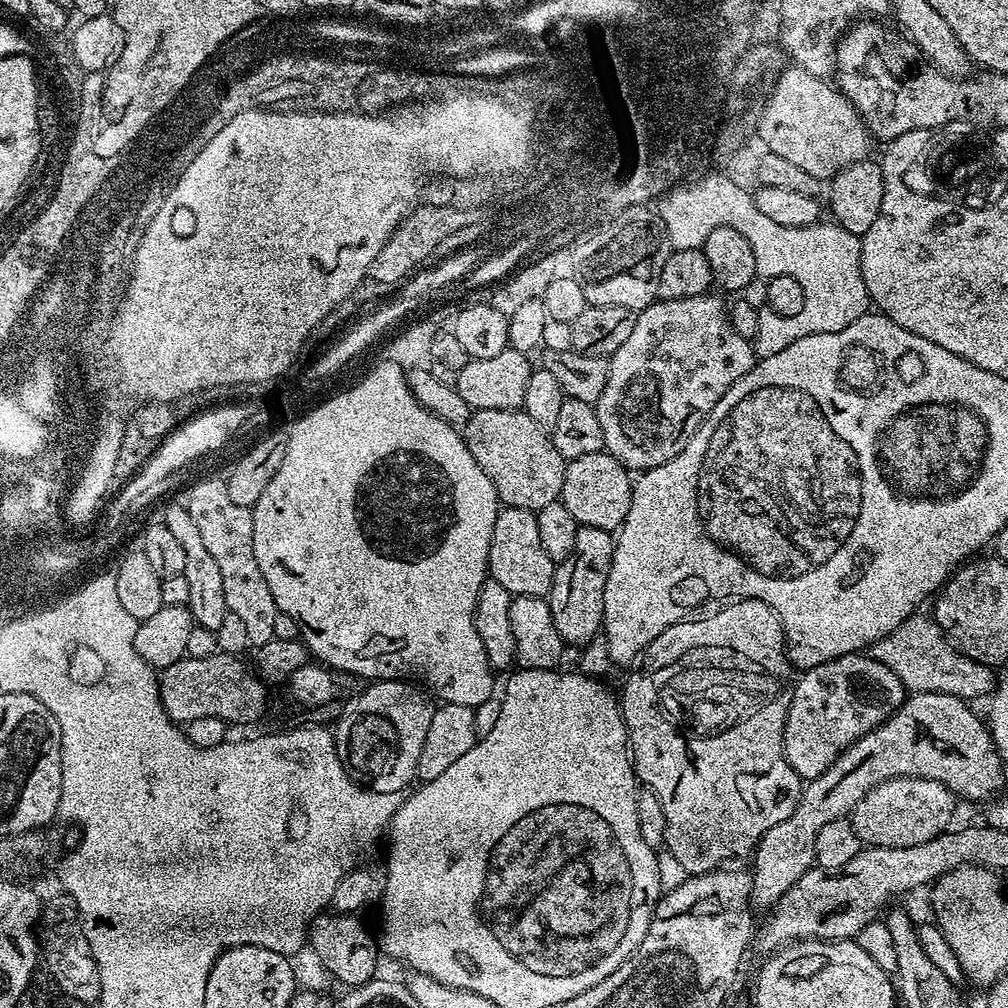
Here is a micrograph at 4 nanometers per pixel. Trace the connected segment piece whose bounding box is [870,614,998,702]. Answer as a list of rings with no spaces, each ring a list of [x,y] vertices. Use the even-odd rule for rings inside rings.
[[[914,614],[890,635],[871,645],[871,656],[893,670],[909,693],[944,693],[969,702],[989,697],[998,679],[995,669],[962,655],[933,617],[920,615]]]

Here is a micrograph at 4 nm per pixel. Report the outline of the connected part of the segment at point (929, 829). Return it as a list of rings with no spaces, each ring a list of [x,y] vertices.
[[[896,776],[871,788],[858,802],[858,806],[850,813],[850,819],[858,838],[865,845],[873,848],[901,848],[902,846],[918,846],[922,842],[930,842],[938,833],[945,831],[952,820],[952,811],[958,805],[957,797],[942,782],[934,782],[917,776]]]

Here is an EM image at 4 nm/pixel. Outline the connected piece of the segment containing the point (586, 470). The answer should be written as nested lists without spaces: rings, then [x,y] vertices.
[[[606,451],[582,454],[582,458],[565,463],[560,499],[564,501],[566,510],[574,514],[577,524],[598,526],[598,530],[615,533],[624,524],[626,514],[630,514],[634,480],[628,476],[631,476],[629,469]]]

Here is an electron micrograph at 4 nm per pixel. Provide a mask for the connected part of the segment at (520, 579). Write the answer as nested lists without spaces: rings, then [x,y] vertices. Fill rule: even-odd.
[[[501,507],[494,518],[488,551],[488,576],[502,582],[513,596],[547,597],[556,573],[557,561],[546,554],[538,534],[536,513],[525,508]]]

